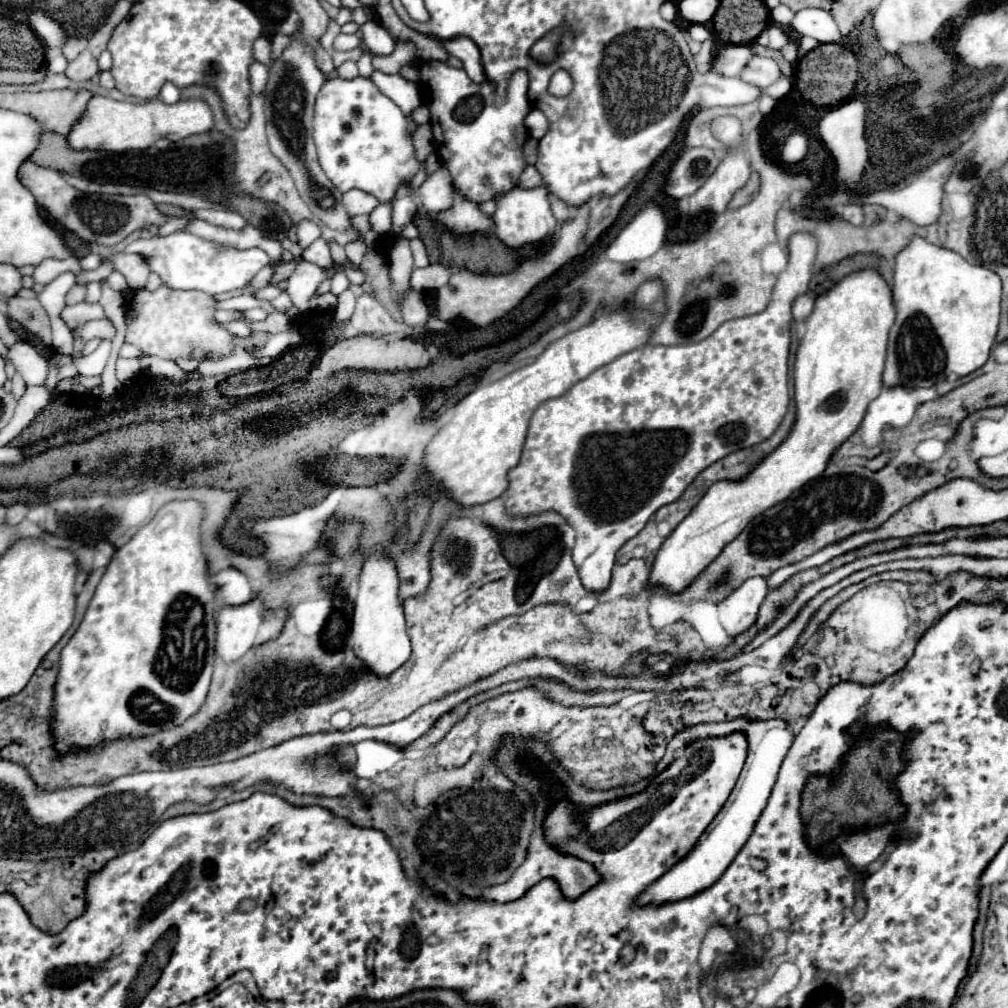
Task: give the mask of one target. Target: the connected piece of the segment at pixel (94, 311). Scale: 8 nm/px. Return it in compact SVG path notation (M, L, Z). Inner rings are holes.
M78 303L78 305L66 305L60 313L62 321L68 325L68 329L76 331L80 325L84 325L86 321L92 319L102 319L104 317L104 309L100 305L88 305L88 303Z

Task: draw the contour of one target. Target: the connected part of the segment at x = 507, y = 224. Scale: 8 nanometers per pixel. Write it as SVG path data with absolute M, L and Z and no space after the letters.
M538 185L532 189L522 189L514 187L508 193L500 193L494 197L496 201L496 211L492 213L494 221L494 233L496 237L500 235L500 241L506 243L512 249L518 249L528 243L538 243L544 239L550 239L556 233L556 219L550 211L550 201L548 201L548 187Z

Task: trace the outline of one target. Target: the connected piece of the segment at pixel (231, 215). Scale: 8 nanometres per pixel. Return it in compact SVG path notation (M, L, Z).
M194 209L188 211L192 217L196 219L204 219L212 225L220 225L220 227L230 227L230 229L242 229L246 225L246 221L234 213L234 211L218 211L218 209Z

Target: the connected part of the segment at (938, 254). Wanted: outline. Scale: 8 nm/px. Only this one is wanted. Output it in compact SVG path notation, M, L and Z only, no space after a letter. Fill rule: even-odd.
M914 235L912 241L896 255L892 291L896 301L896 321L888 337L884 385L932 387L938 379L942 381L952 373L954 377L964 377L988 361L998 331L1002 293L1002 281L994 271L982 265L972 265L958 253Z

